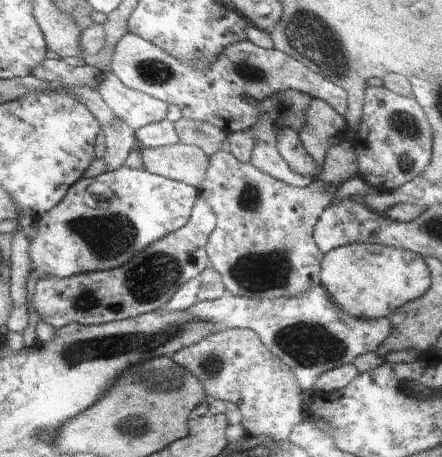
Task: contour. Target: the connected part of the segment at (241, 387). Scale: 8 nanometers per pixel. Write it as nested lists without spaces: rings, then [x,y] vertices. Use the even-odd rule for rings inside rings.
[[[232,328],[212,333],[202,341],[183,347],[170,356],[200,381],[207,399],[226,400],[238,406],[242,419],[242,423],[238,424],[251,439],[272,437],[286,441],[294,425],[304,419],[300,405],[301,389],[294,373],[264,347],[251,329]]]

